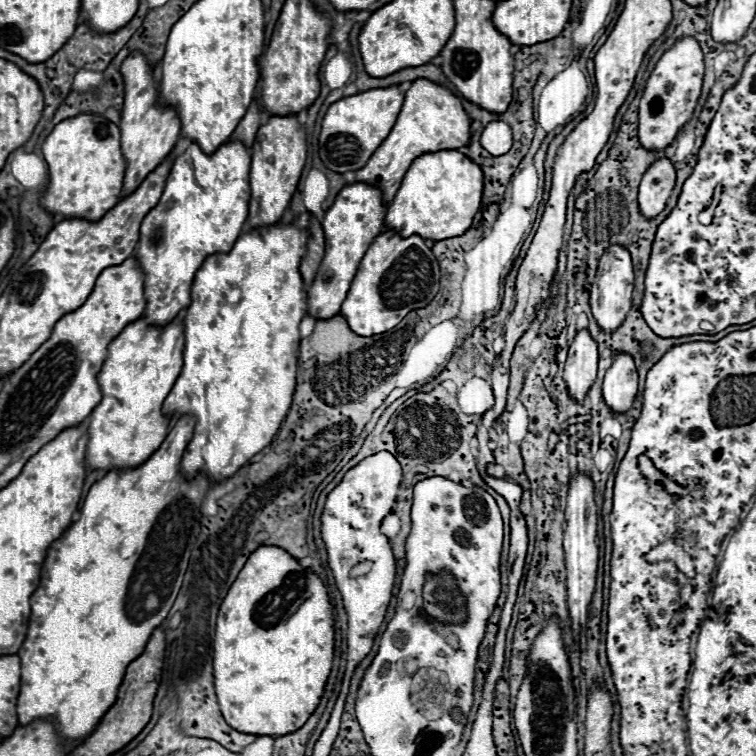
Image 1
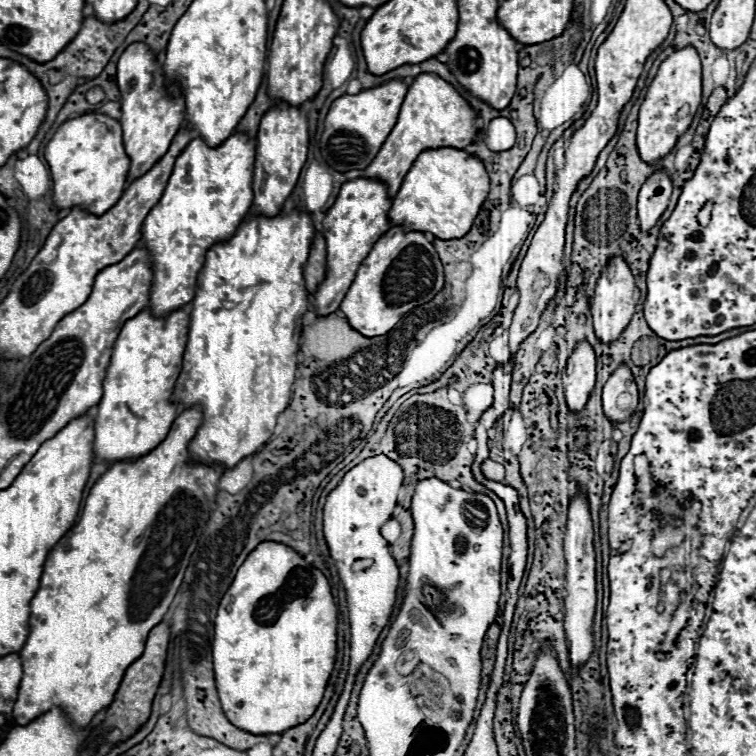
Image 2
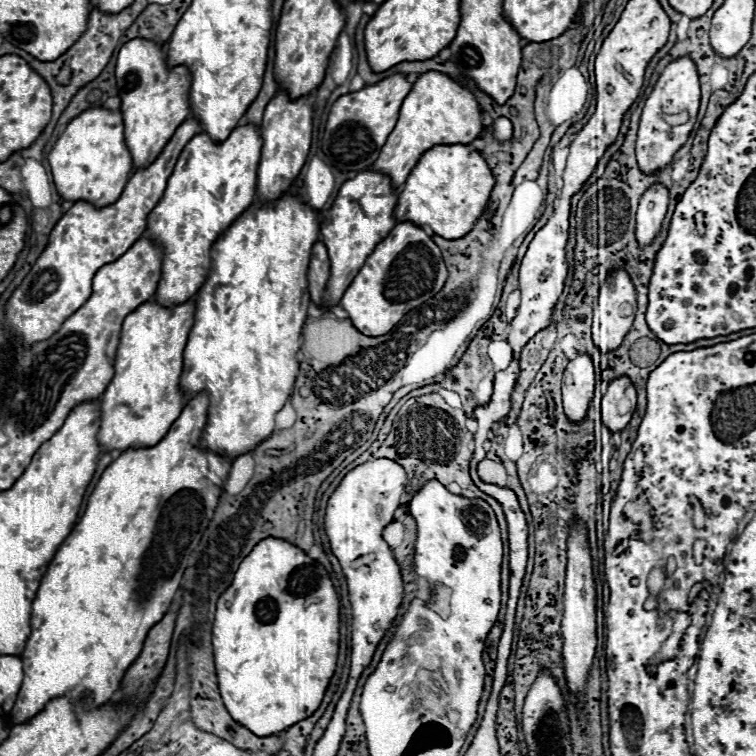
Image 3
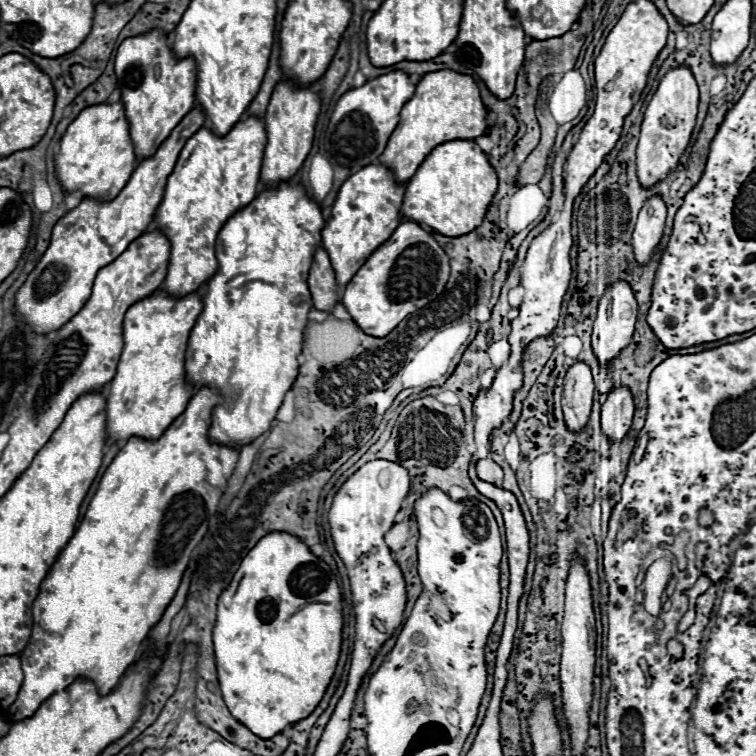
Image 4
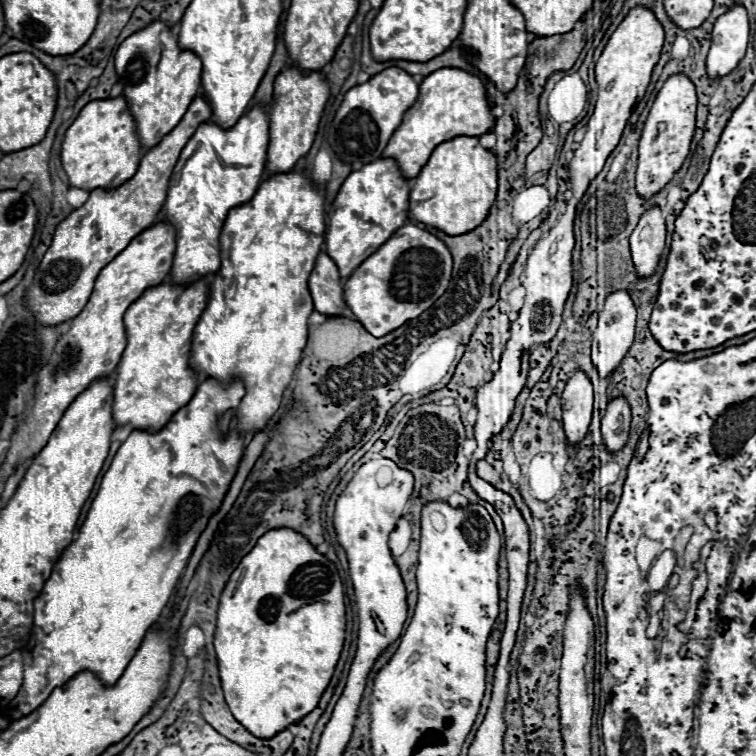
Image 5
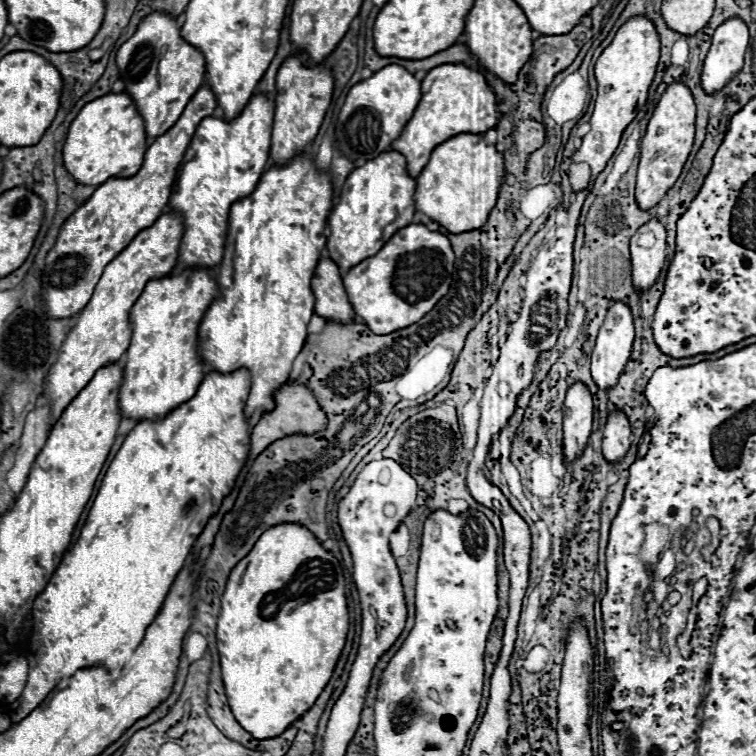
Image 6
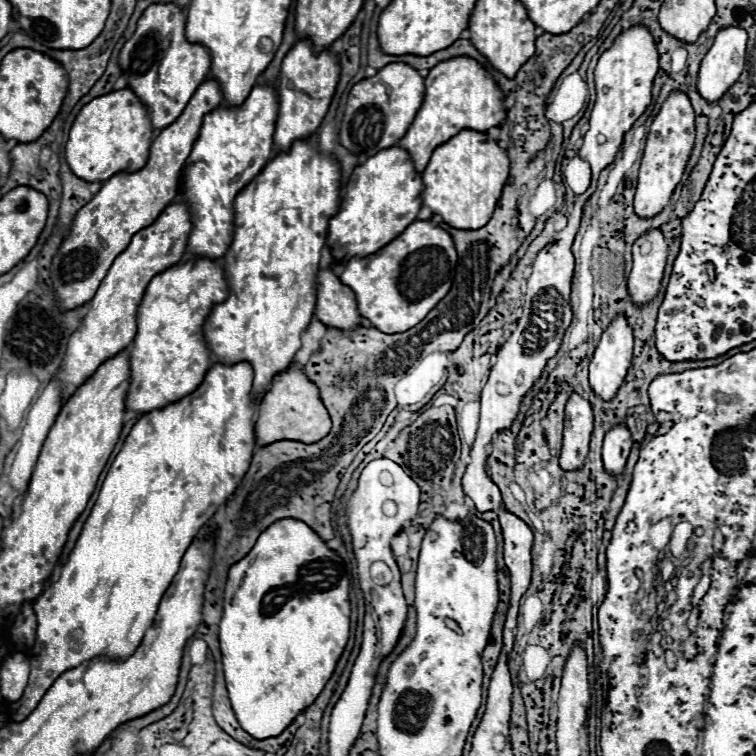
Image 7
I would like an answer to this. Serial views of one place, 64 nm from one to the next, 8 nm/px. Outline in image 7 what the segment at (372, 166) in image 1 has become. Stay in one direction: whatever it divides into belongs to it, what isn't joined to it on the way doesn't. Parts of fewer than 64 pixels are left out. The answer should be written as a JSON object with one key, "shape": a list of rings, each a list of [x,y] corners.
{"shape":[[[456,56],[438,62],[430,74],[426,76],[426,96],[424,104],[418,110],[412,126],[404,134],[404,138],[398,140],[398,146],[406,148],[414,160],[416,172],[422,172],[432,156],[432,152],[448,142],[452,136],[456,136],[462,130],[478,130],[486,132],[488,128],[500,126],[506,118],[504,108],[504,94],[494,82],[492,74],[478,64],[474,58],[468,56]]]}

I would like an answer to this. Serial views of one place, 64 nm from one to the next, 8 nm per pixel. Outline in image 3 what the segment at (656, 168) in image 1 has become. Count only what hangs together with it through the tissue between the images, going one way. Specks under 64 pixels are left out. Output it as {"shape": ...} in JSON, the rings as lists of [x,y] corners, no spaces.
{"shape":[[[662,184],[650,186],[640,198],[636,218],[636,240],[640,248],[646,248],[654,242],[666,216],[666,206],[668,206],[668,190]]]}

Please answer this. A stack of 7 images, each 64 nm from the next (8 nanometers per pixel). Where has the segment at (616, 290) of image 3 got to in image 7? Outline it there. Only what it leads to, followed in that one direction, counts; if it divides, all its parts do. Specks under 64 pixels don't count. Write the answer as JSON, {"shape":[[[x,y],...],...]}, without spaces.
{"shape":[[[616,316],[604,330],[590,362],[590,386],[602,400],[614,398],[632,364],[632,328],[624,316]]]}

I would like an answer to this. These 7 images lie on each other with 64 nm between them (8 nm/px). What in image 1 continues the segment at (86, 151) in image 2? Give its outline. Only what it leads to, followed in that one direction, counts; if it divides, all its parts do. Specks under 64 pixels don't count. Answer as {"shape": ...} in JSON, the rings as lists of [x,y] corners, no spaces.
{"shape":[[[82,114],[62,120],[42,144],[42,154],[50,170],[50,182],[40,202],[48,212],[100,220],[118,204],[126,160],[120,150],[120,128],[108,118],[100,114]]]}

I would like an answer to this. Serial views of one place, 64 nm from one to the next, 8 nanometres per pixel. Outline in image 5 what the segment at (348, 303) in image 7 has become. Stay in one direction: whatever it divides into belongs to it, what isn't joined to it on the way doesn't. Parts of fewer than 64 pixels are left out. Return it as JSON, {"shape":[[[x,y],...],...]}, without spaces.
{"shape":[[[320,252],[318,260],[316,260],[308,286],[310,286],[312,298],[314,298],[314,308],[320,314],[340,316],[346,310],[344,290],[342,290],[342,280],[340,280],[338,268],[330,260],[330,256],[326,256],[324,252]]]}

